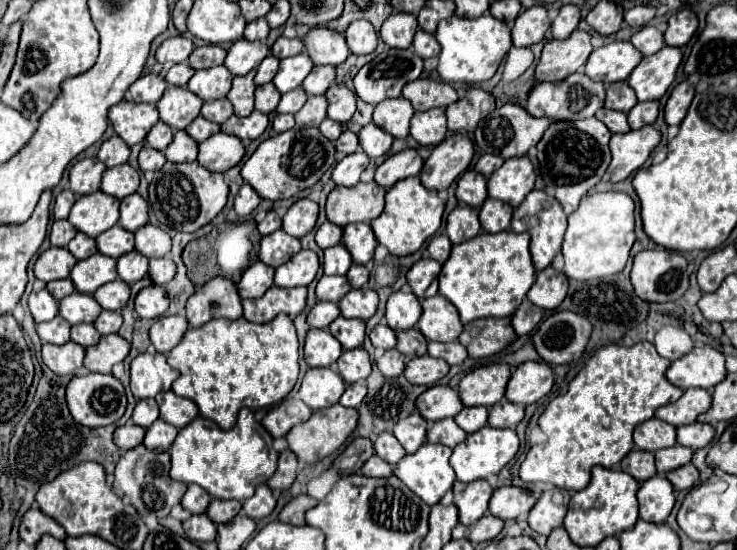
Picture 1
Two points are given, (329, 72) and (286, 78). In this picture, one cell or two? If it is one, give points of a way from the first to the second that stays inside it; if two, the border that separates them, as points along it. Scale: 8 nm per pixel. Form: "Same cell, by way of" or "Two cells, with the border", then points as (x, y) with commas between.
Two cells, with the border (302, 86), (305, 77), (309, 75), (314, 66)

